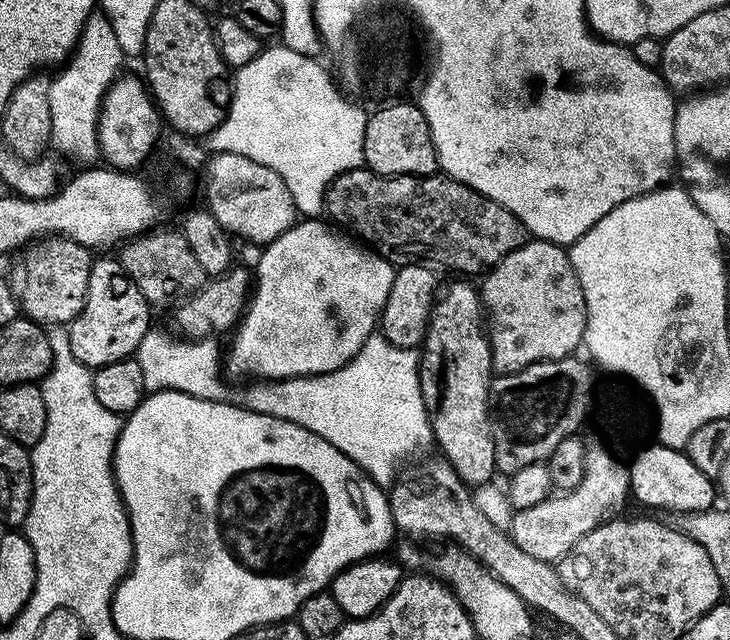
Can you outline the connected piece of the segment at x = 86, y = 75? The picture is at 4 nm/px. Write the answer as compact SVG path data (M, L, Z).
M96 10L88 16L79 40L62 71L49 81L51 147L64 156L77 160L80 166L92 166L101 159L100 143L96 137L96 118L109 85L119 75L124 55L115 37L114 28L103 12Z

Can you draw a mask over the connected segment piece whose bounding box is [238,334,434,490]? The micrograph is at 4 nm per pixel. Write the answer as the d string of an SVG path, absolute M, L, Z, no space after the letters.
M373 334L369 336L366 343L362 346L362 350L348 364L343 364L338 370L333 372L324 372L320 376L292 376L289 380L273 380L271 382L256 382L253 388L248 388L238 397L239 403L243 407L248 408L252 412L258 414L266 414L274 418L282 418L286 422L294 422L298 426L306 426L306 430L310 430L314 434L318 434L322 438L326 438L326 442L330 442L330 446L338 446L338 450L342 450L342 454L346 454L346 458L350 458L359 466L359 468L368 474L368 477L381 488L388 490L398 480L396 471L403 466L407 460L415 461L417 458L423 457L428 447L433 447L434 437L432 434L432 421L428 418L428 408L424 404L424 395L420 389L420 356L415 348L399 348L391 344L382 334Z

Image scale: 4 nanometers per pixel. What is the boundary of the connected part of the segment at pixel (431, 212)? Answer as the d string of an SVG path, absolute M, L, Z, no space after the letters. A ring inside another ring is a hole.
M361 166L343 172L332 180L332 185L324 193L324 212L333 225L341 229L349 228L344 229L349 233L357 232L352 234L393 266L427 262L441 269L453 268L456 272L465 272L477 278L491 272L498 262L502 262L502 258L506 258L506 254L518 250L530 239L528 227L517 216L510 214L506 206L478 194L478 190L458 182L453 176L443 174L382 177L371 172L367 166Z

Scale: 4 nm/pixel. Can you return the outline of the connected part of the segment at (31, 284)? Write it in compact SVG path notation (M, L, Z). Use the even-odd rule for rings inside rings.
M40 238L28 252L24 285L18 288L18 304L27 319L45 326L67 326L86 302L93 253L67 238Z

